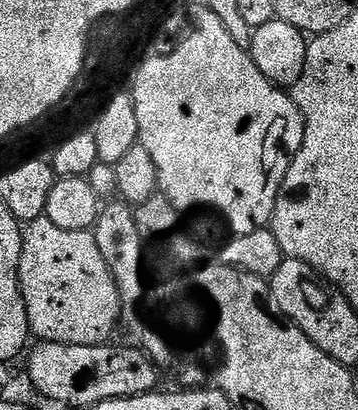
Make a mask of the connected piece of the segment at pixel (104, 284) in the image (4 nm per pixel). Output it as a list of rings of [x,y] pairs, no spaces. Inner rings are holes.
[[[45,215],[38,220],[28,221],[21,234],[21,257],[17,277],[27,310],[29,330],[38,341],[50,340],[71,346],[103,344],[116,330],[117,320],[122,319],[117,283],[115,278],[111,278],[111,270],[107,270],[107,262],[103,262],[103,254],[99,254],[99,246],[95,246],[92,231],[62,230]]]

